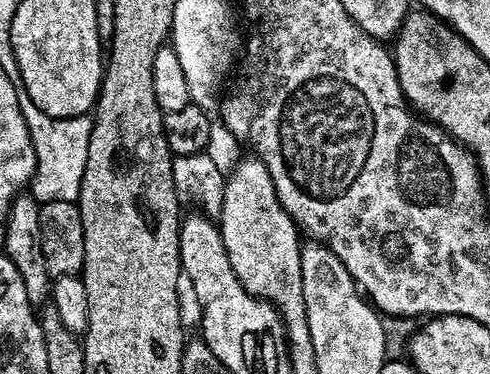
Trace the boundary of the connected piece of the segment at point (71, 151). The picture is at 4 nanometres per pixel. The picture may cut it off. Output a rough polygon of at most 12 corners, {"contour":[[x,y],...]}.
{"contour":[[20,111],[36,153],[28,189],[42,205],[77,203],[94,118]]}

